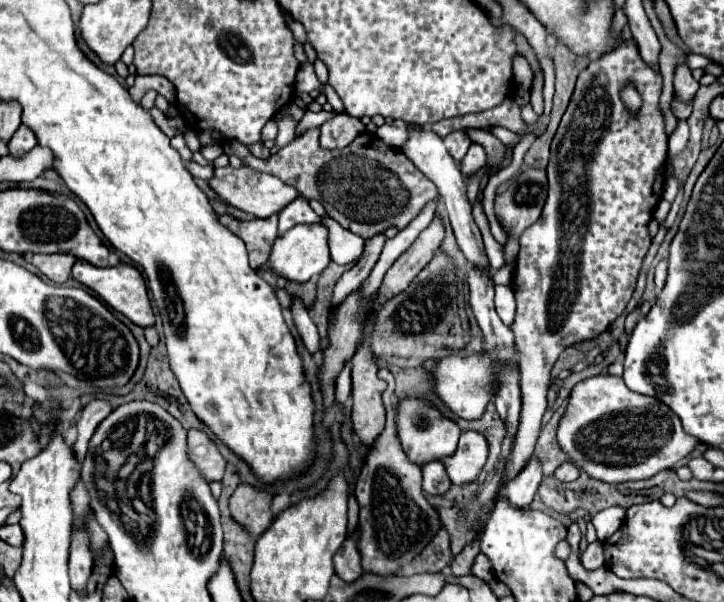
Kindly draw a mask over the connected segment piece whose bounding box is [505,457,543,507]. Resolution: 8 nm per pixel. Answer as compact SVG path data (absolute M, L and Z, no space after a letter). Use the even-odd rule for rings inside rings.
M533 457L527 463L527 467L517 475L517 479L507 483L507 489L505 489L507 501L513 507L529 507L533 497L535 497L535 493L537 493L537 489L539 489L541 479L543 479L541 463Z

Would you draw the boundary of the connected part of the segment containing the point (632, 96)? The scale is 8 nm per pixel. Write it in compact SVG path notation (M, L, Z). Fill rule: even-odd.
M627 83L627 85L623 87L621 99L623 99L623 103L629 107L629 113L631 113L631 115L637 115L637 113L639 113L639 107L641 107L641 95L637 93L637 89L635 89L633 83Z

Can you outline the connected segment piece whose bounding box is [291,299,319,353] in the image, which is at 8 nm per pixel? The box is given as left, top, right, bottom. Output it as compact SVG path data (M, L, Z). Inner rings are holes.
M293 299L291 313L293 313L295 325L297 325L297 329L299 329L299 335L301 335L303 343L305 343L307 351L309 351L309 353L317 353L317 351L319 351L319 333L317 333L315 323L313 323L311 317L307 315L305 305L303 305L299 299Z

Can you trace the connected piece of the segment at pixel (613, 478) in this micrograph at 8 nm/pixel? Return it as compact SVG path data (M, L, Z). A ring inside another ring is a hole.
M597 375L577 383L571 393L569 407L559 423L557 439L561 449L573 459L573 463L583 469L589 477L605 483L623 483L635 479L649 479L663 469L671 469L683 457L687 457L699 443L695 437L687 435L681 427L679 417L659 399L639 395L631 391L621 377Z

